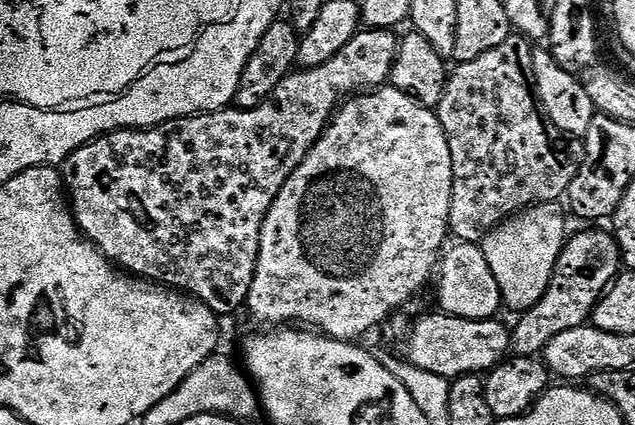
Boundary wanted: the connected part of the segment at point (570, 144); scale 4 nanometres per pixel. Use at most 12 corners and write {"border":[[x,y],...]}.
{"border":[[514,35],[448,74],[449,232],[561,201],[584,140],[547,120]]}

